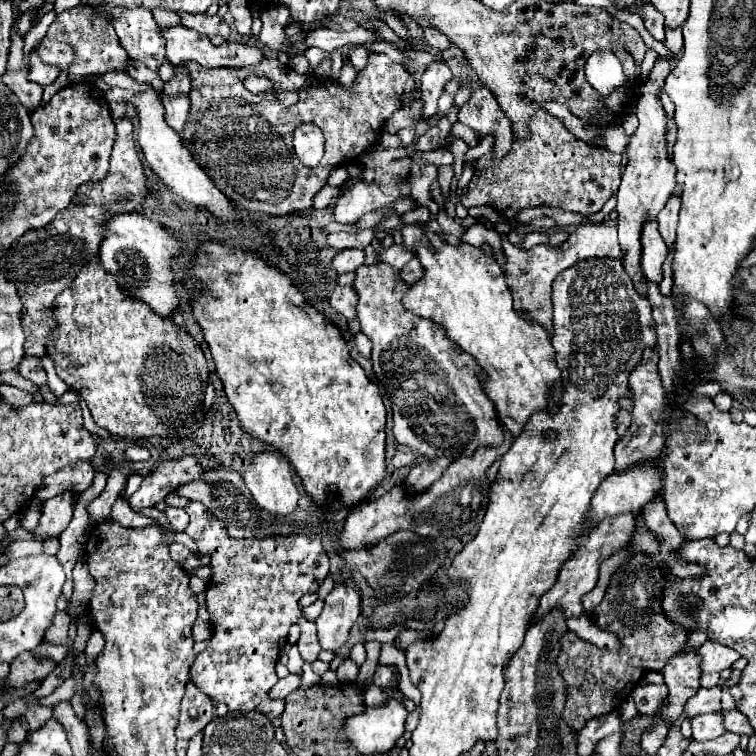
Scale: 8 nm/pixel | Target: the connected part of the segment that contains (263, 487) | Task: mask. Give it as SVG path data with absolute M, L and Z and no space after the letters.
M259 454L243 474L245 486L261 510L271 516L285 516L297 508L299 490L293 484L291 466L277 454Z

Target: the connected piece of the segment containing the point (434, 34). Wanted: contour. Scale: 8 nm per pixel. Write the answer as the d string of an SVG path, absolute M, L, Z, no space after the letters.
M425 26L423 36L425 36L425 42L435 50L445 50L449 46L449 38L441 30L435 30L435 26L431 26L431 28Z

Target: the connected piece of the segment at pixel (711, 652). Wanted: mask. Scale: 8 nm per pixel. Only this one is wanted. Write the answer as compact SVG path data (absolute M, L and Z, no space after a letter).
M707 640L697 650L701 656L701 672L721 672L729 668L737 658L741 658L737 650L731 650L729 646L723 646L715 640Z

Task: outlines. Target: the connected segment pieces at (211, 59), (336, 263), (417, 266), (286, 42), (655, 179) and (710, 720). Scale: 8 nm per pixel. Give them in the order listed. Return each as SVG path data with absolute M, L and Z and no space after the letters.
M171 26L163 30L163 38L167 40L167 60L177 66L181 62L199 62L201 66L229 66L229 68L255 68L259 66L265 56L257 46L247 46L247 44L237 44L237 42L225 42L221 46L213 46L207 36L197 34L195 30L189 30L185 26Z
M347 248L347 250L341 250L333 256L331 266L333 266L335 272L345 274L345 272L355 272L363 262L365 262L365 252L363 250Z
M415 256L409 264L405 264L405 266L401 268L401 278L403 278L407 284L415 284L417 280L423 278L423 274L425 274L425 268L421 266L421 262L419 262L417 256Z
M285 6L267 8L260 19L263 22L263 28L259 34L261 44L265 44L275 52L289 50L291 46L295 46L295 42L285 34L285 26L290 21L290 12Z
M667 56L657 58L655 66L649 72L647 82L641 88L641 96L635 104L635 116L639 120L639 126L635 134L631 136L631 142L627 144L629 162L623 168L621 186L617 192L617 212L619 212L617 228L619 228L619 244L623 246L623 252L625 252L623 256L625 270L627 274L631 274L631 278L635 278L635 286L639 286L643 294L647 294L647 286L645 286L645 278L641 272L641 226L643 226L645 216L659 214L659 210L665 206L667 198L675 190L677 168L667 152L667 112L659 98L673 62L675 58L667 58Z
M721 712L695 716L695 718L691 718L691 724L693 724L693 738L697 742L715 740L727 732L723 726L723 714Z

